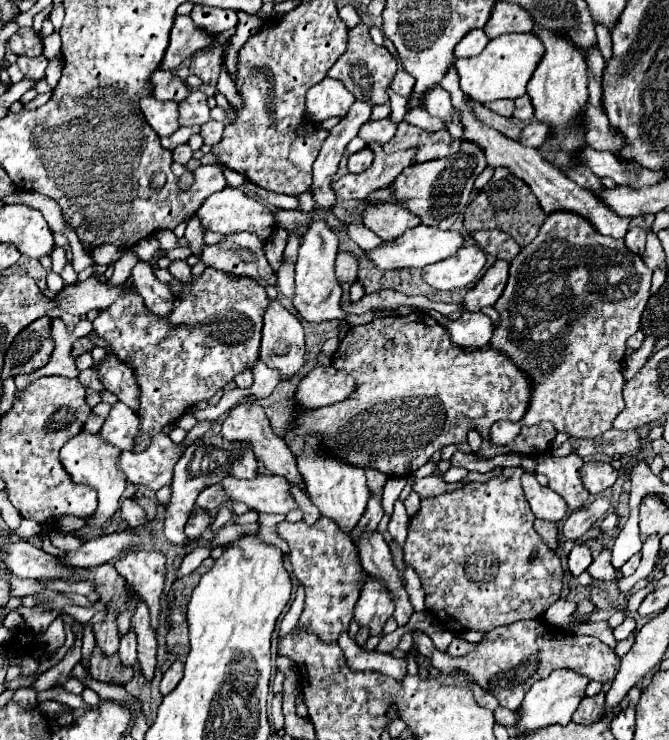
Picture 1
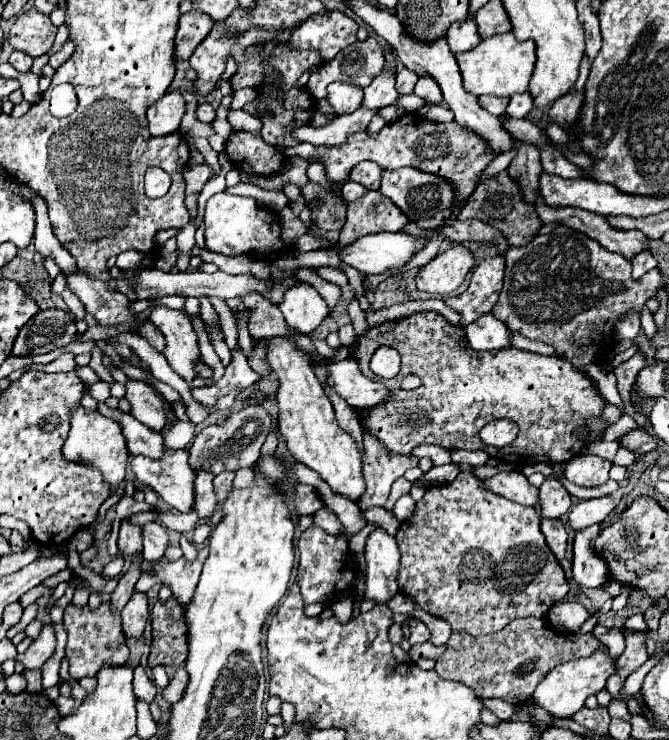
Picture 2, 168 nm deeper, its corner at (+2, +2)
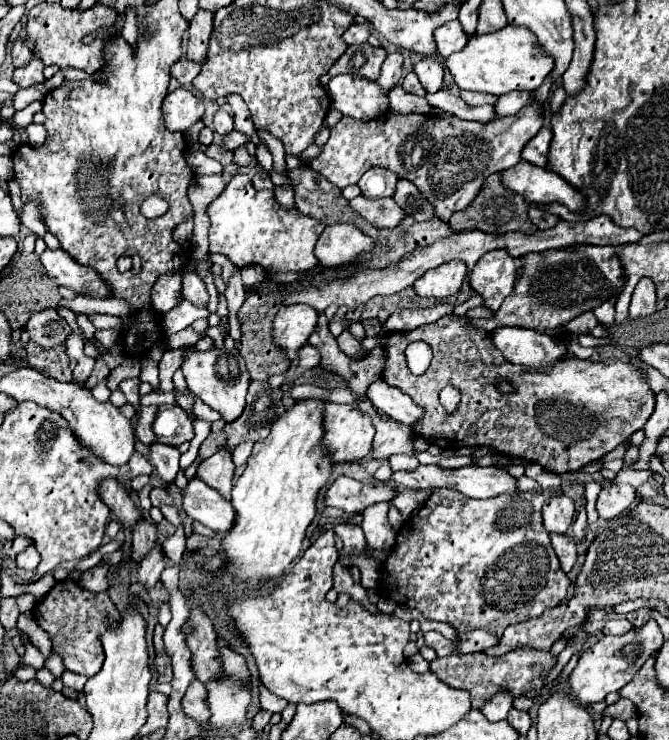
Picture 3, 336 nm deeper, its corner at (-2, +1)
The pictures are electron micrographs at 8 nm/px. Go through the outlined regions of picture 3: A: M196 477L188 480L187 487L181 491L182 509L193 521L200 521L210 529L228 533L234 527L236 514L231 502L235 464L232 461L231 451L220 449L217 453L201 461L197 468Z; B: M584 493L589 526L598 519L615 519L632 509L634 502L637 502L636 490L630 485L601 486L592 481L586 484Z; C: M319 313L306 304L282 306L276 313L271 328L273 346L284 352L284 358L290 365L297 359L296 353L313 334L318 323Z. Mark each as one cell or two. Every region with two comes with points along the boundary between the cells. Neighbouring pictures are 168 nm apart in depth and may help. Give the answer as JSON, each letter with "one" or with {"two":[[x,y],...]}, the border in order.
{"A":{"two":[[195,477],[201,478],[230,500]]},"B":{"two":[[602,486],[595,502],[595,509],[600,518]]},"C":"one"}

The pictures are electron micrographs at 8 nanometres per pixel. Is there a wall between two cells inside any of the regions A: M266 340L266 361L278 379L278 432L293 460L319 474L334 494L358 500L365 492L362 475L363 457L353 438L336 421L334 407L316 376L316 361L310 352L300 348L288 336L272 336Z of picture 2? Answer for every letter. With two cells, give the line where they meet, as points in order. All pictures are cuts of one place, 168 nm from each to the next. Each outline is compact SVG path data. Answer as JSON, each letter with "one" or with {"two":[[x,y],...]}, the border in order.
{"A":"one"}

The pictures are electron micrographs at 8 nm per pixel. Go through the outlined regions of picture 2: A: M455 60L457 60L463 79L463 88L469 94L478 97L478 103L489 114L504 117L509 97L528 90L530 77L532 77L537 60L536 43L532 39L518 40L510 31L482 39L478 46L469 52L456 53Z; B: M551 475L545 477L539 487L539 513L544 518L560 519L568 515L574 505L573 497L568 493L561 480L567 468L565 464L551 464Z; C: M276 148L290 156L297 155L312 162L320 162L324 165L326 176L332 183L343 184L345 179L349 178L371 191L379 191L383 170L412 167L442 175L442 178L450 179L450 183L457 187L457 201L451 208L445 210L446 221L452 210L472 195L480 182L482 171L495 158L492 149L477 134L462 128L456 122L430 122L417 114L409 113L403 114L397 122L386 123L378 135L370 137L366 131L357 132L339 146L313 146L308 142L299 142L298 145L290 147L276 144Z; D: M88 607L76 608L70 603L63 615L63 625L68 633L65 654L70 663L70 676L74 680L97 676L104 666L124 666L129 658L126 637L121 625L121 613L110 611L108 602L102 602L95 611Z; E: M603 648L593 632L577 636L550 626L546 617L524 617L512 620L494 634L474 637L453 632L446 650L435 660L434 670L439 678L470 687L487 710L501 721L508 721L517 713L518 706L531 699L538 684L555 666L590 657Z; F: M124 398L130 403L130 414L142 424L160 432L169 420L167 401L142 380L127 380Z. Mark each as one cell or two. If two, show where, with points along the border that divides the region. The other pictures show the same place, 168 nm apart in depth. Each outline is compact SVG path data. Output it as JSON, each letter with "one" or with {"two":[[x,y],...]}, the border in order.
{"A":{"two":[[478,97],[483,94],[508,97]]},"B":"one","C":{"two":[[383,169],[375,162],[364,159],[359,161],[349,171],[348,177]]},"D":"one","E":{"two":[[482,699],[484,697],[497,697],[517,706]]},"F":"one"}

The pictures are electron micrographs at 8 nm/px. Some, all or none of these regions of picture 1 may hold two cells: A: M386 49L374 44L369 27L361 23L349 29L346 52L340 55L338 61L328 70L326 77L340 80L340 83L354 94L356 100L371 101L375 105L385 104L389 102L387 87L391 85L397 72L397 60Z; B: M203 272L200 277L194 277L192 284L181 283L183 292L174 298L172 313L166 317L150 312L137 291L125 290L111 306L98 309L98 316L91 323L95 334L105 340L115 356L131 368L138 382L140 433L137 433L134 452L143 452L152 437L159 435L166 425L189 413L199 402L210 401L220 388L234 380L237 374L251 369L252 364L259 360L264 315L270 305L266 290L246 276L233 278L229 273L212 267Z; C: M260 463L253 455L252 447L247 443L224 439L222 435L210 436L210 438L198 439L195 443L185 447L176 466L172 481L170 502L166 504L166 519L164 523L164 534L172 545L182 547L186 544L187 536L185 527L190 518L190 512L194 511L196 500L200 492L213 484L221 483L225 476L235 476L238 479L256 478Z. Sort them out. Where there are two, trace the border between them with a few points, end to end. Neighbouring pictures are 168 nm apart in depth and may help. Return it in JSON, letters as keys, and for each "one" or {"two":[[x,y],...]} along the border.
{"A":"one","B":"one","C":"one"}

